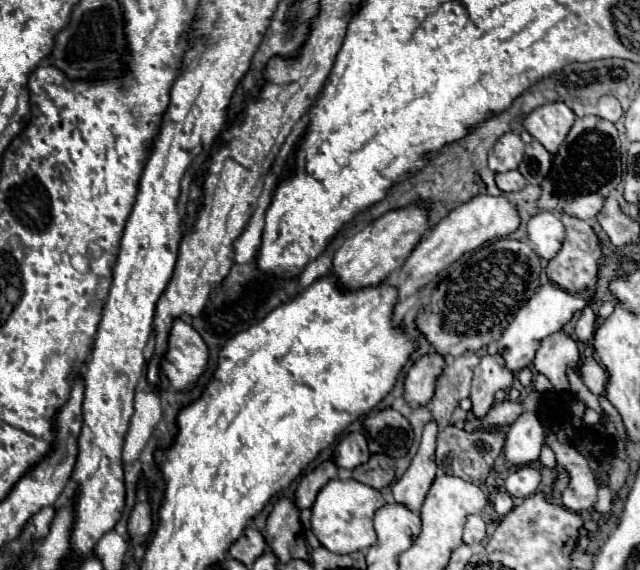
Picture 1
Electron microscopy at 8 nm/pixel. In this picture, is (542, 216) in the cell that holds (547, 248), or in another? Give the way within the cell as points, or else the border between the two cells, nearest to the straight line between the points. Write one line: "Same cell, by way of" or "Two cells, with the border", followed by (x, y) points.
Same cell, by way of (546, 248)

